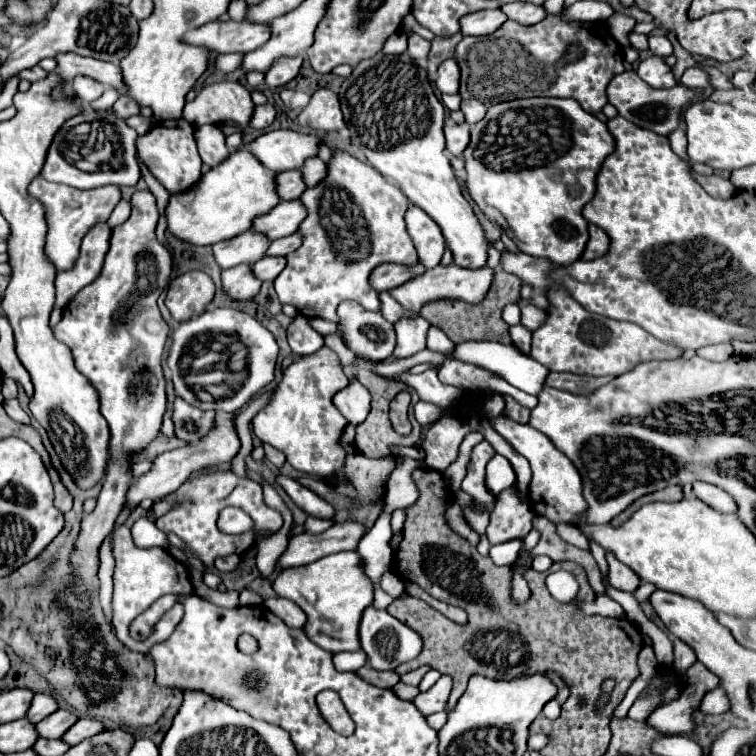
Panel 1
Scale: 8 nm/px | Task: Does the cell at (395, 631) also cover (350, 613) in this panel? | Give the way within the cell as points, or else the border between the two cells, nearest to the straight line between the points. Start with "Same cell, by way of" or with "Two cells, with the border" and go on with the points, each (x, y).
Two cells, with the border (361, 649), (361, 642), (359, 637), (361, 617), (364, 613), (364, 610), (368, 606), (372, 605)

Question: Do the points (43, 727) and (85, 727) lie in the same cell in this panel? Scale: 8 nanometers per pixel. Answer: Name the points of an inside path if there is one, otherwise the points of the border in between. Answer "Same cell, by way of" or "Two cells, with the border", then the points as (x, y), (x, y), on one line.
Two cells, with the border (62, 739), (62, 736), (64, 736), (64, 734), (79, 720), (79, 717)

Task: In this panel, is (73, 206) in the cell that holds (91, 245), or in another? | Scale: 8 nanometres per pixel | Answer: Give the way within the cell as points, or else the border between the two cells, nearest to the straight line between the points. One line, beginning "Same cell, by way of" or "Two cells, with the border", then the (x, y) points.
Two cells, with the border (57, 271), (70, 270), (78, 259), (80, 246), (86, 234), (95, 225), (106, 223)

